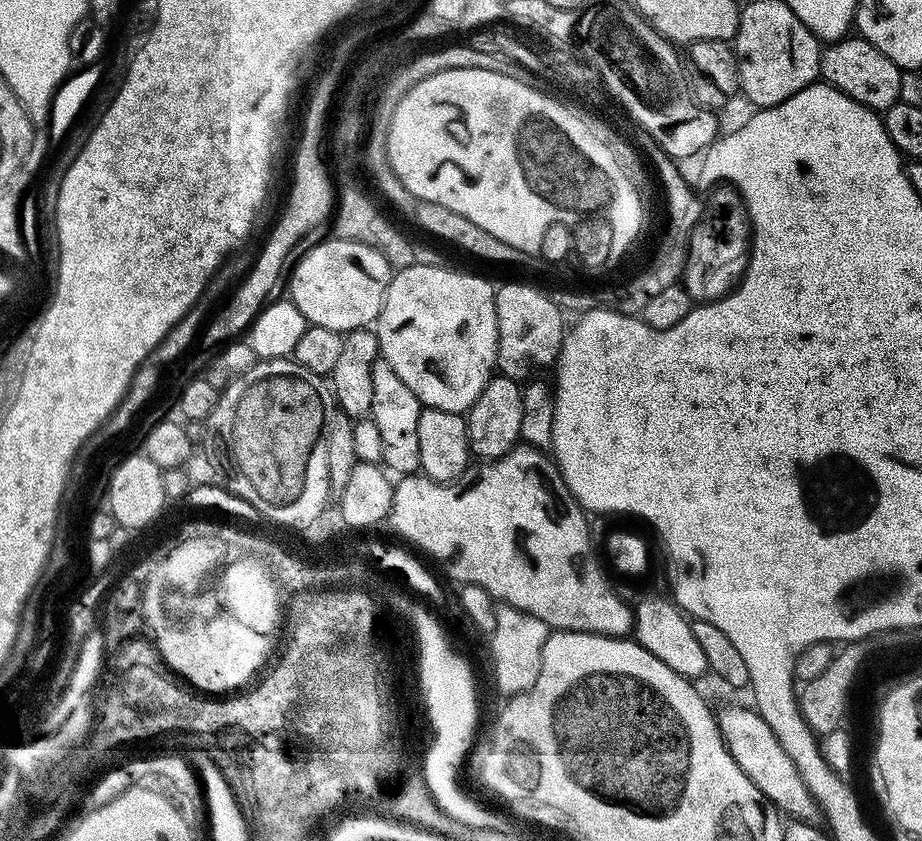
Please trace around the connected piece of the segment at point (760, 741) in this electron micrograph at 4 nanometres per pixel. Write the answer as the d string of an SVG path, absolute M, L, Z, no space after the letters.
M748 708L719 709L720 733L728 752L734 758L734 762L738 762L746 778L750 778L750 782L754 782L760 793L785 817L792 820L815 821L817 819L815 816L819 817L821 810L806 782L803 781L802 774L798 772L798 766L790 760L790 754L786 754L782 742L778 742L774 730L766 726L759 712Z

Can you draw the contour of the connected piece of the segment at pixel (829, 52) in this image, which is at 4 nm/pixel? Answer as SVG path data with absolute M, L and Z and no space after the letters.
M845 38L829 43L820 53L819 79L825 84L842 90L854 102L871 108L877 114L883 114L901 99L900 87L904 80L902 70L882 50L870 46L863 38Z

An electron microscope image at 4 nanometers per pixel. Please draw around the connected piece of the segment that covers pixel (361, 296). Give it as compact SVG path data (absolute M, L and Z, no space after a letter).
M339 238L316 244L296 264L287 295L311 326L326 326L341 334L367 328L382 310L390 279L388 259L358 240Z

